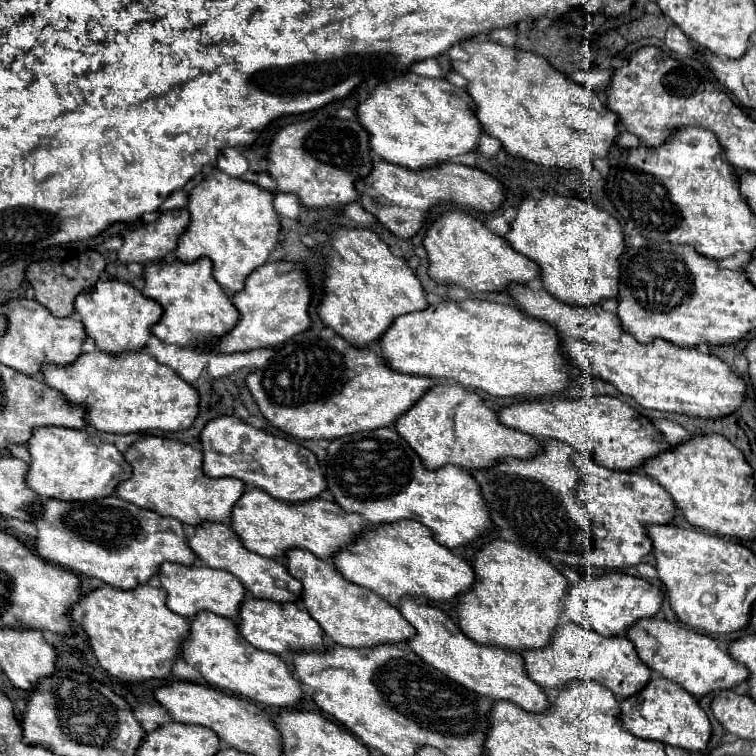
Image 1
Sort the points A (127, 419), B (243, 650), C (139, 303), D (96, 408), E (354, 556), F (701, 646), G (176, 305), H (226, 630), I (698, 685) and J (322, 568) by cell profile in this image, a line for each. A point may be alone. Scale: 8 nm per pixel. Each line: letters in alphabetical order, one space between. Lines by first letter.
A D
B H
C
E
F I
G
J

